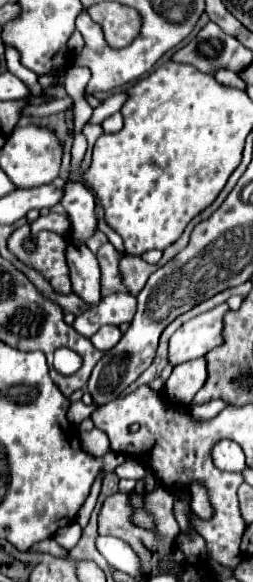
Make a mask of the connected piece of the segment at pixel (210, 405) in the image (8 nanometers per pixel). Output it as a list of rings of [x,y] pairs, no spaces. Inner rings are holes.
[[[211,400],[207,404],[201,404],[201,406],[195,406],[191,404],[189,406],[189,414],[193,414],[193,418],[201,418],[201,422],[209,420],[209,418],[215,418],[227,404],[223,400]]]

